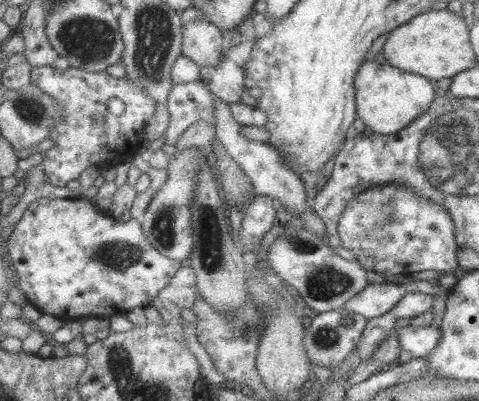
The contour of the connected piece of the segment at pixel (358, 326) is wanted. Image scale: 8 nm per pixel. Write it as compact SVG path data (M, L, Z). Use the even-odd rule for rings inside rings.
M336 309L313 315L313 321L305 339L306 349L314 362L324 367L332 368L342 365L350 353L357 348L367 329L370 320L354 310Z

